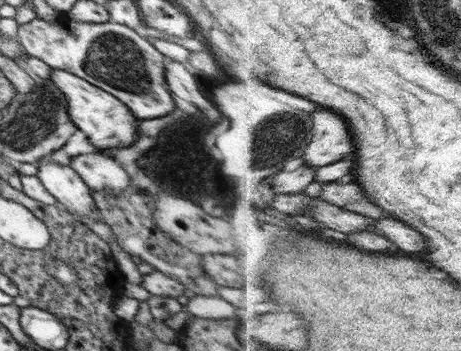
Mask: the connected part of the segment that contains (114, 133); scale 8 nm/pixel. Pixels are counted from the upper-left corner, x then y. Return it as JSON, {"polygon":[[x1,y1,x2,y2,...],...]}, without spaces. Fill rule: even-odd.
{"polygon":[[53,69,50,80,52,80,59,90,69,101,67,112,70,119,76,124,77,129,86,133,90,143,96,149,114,149,114,147,128,147,138,139,138,127,136,126,136,117,130,113,127,105,124,105,110,92,100,89,85,79,61,69]]}

